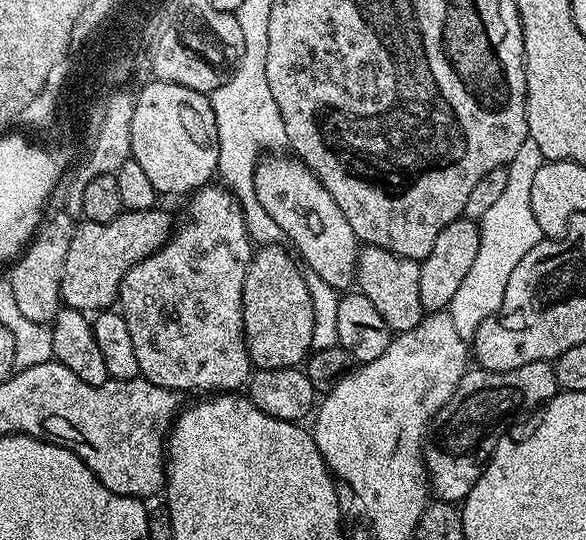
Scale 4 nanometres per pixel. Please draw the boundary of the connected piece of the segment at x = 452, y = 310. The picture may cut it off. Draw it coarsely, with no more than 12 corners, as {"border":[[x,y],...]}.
{"border":[[528,139],[478,221],[474,265],[446,308],[466,341],[502,305],[541,241],[530,185],[546,162]]}

